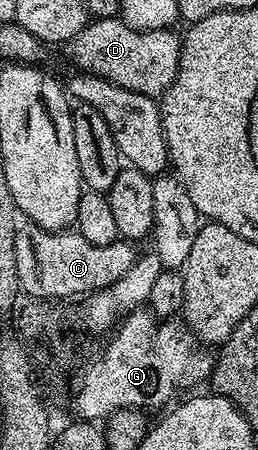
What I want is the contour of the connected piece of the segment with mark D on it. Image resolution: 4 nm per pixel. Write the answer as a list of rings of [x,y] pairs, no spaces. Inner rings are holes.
[[[100,17],[91,20],[68,43],[70,57],[78,64],[83,73],[91,73],[97,77],[108,79],[120,87],[128,87],[128,91],[136,91],[140,95],[148,95],[155,99],[161,98],[167,87],[174,82],[178,74],[178,64],[182,54],[182,37],[174,34],[173,28],[157,29],[156,31],[140,31],[128,27],[118,17]]]

